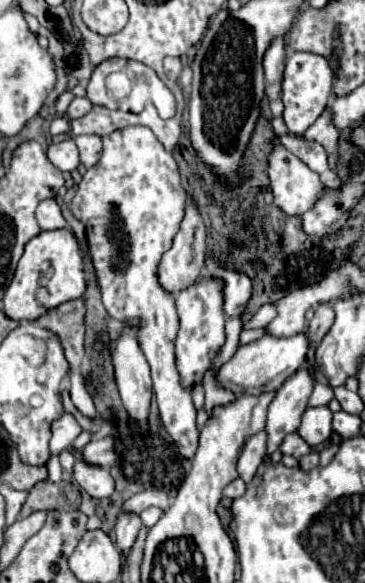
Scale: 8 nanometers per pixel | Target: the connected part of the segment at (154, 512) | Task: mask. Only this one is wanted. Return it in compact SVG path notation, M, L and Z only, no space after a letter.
M150 507L150 509L146 509L146 511L140 513L140 519L142 519L142 523L144 523L146 527L152 527L152 525L160 519L160 515L162 515L162 509Z

